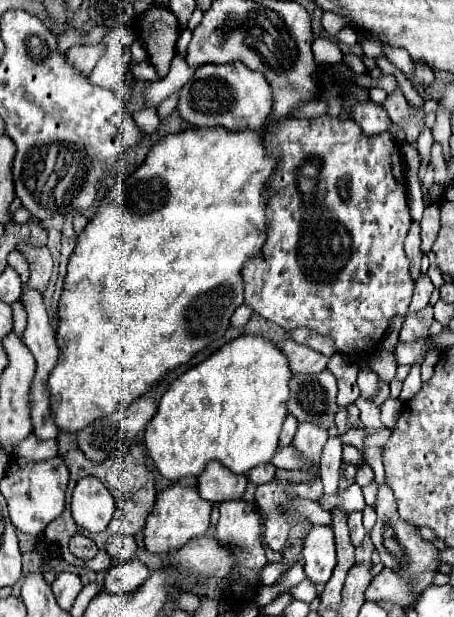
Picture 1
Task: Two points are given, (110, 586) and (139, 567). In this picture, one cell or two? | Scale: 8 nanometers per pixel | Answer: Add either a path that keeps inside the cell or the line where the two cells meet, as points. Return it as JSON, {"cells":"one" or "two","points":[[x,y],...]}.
{"cells":"one","points":[[119,585]]}

